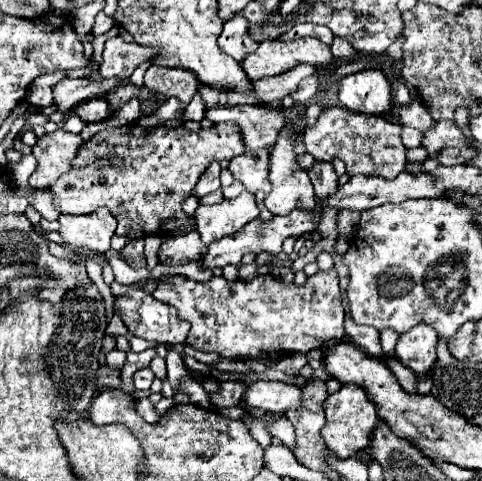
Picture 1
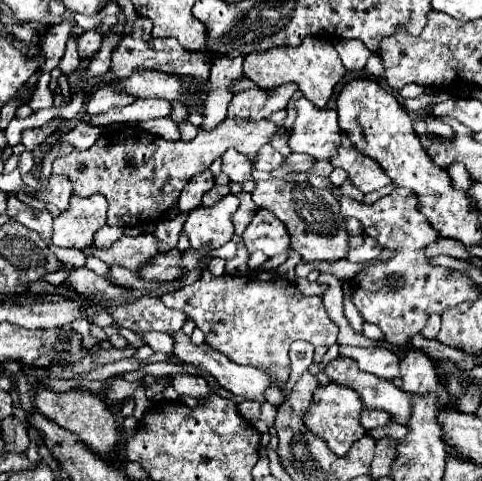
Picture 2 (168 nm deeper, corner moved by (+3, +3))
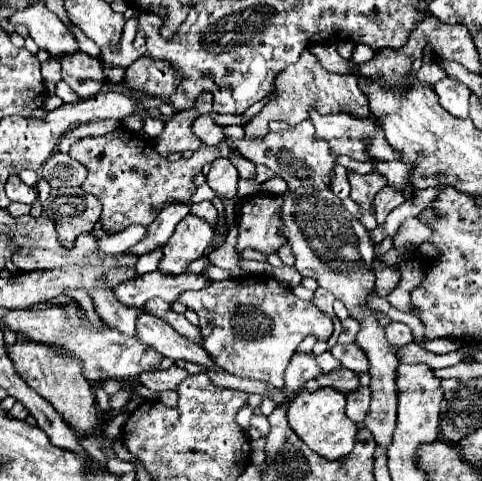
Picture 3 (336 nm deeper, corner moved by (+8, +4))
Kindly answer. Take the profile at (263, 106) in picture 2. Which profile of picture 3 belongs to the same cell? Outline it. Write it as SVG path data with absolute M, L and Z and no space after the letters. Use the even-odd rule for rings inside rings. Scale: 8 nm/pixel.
M202 114L200 120L194 122L194 134L210 146L216 146L224 138L224 126L216 124L212 114Z

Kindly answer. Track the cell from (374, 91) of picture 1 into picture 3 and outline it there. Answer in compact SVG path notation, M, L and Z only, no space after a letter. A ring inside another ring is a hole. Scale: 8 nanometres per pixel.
M376 160L372 162L374 170L384 174L388 178L388 186L396 188L398 192L402 192L408 200L414 196L414 192L408 192L408 172L412 172L412 168L408 168L408 164L396 160L396 162L380 162L376 164Z

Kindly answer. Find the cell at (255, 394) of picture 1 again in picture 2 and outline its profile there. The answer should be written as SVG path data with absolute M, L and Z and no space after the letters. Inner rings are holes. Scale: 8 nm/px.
M177 331L177 333L173 333L171 337L173 337L173 355L175 355L177 359L181 359L183 363L195 365L195 367L203 367L209 375L213 375L213 377L219 381L221 387L225 387L225 389L231 391L233 395L241 395L241 397L245 397L245 399L253 399L253 401L259 401L259 403L265 401L263 393L265 393L265 389L269 387L269 377L267 377L267 373L263 373L261 369L253 369L253 367L249 367L249 365L237 365L237 363L233 363L229 357L225 357L223 353L211 349L207 343L195 345L195 343L191 341L191 337L185 335L183 331Z

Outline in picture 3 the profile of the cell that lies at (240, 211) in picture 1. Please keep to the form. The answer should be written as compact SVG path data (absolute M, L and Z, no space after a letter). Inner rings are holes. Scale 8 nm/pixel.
M188 214L182 222L178 222L172 238L164 246L164 258L160 260L160 272L166 274L182 274L186 266L204 256L204 250L210 246L214 238L214 228L200 220L198 216Z

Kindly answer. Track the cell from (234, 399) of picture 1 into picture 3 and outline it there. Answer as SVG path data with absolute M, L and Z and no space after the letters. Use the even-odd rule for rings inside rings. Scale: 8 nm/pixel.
M168 368L168 370L156 370L156 372L144 372L140 376L140 382L156 392L164 392L164 390L176 390L180 380L188 378L188 372L182 368Z

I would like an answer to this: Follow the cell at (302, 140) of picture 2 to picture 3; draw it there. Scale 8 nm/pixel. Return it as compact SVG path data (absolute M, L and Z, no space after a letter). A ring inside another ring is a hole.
M312 108L310 120L314 124L314 136L318 140L326 140L332 148L334 156L350 156L352 160L400 160L400 154L392 150L392 146L384 140L384 132L372 124L370 118L356 118L352 114L320 114Z

